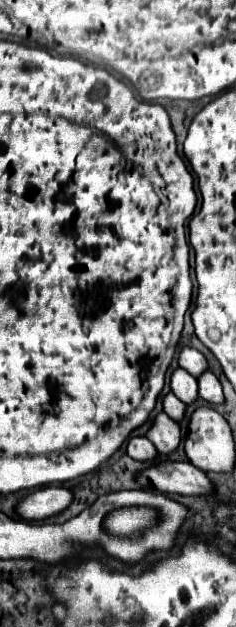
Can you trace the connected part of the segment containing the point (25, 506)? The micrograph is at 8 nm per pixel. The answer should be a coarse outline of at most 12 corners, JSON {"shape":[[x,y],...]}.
{"shape":[[51,485],[17,505],[25,519],[43,521],[73,503],[73,491]]}

